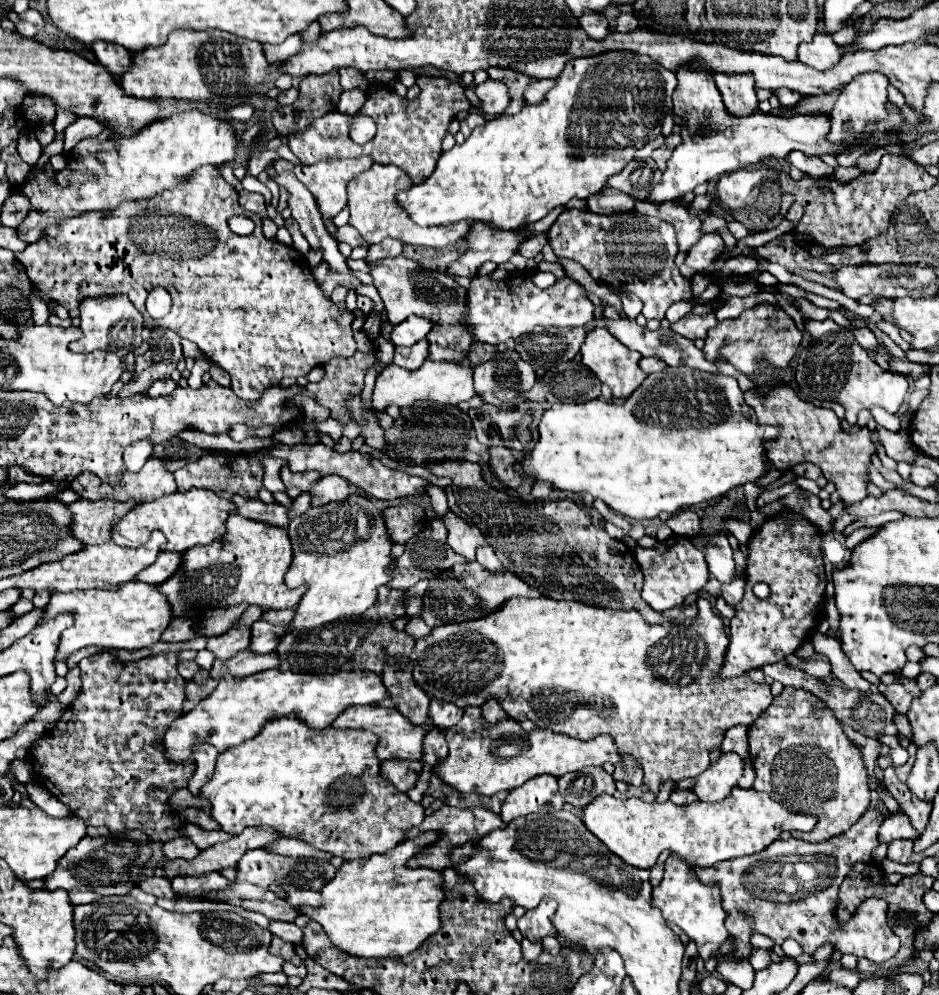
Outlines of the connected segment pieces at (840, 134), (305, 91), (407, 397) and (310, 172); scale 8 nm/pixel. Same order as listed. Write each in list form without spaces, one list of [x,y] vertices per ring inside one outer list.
[[[860,74],[856,76],[850,84],[844,86],[844,90],[838,96],[838,102],[834,104],[834,110],[830,112],[830,134],[828,140],[836,142],[838,138],[860,138],[864,134],[866,124],[870,122],[880,122],[888,116],[888,78],[884,74]]]
[[[334,72],[306,76],[300,82],[300,98],[290,106],[280,106],[272,112],[272,126],[280,138],[286,140],[288,132],[300,132],[302,128],[308,128],[316,118],[334,110],[334,102],[326,104],[326,98],[336,98],[330,94],[342,92],[342,88],[336,88],[336,82],[339,82],[339,78]]]
[[[426,360],[422,368],[410,372],[396,364],[390,364],[380,372],[374,384],[372,392],[372,408],[376,412],[386,412],[390,404],[396,404],[400,408],[414,408],[414,406],[456,406],[462,400],[470,400],[474,396],[472,386],[472,366],[470,364],[440,364]]]
[[[368,158],[320,160],[310,166],[296,166],[292,172],[312,192],[324,220],[334,218],[346,206],[346,184],[372,166]]]

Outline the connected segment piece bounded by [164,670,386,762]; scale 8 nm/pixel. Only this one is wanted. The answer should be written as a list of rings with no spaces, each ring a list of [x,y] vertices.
[[[262,670],[244,680],[230,676],[218,682],[218,688],[196,704],[188,714],[178,716],[164,736],[164,754],[170,762],[190,760],[196,744],[212,744],[220,752],[224,748],[248,740],[260,730],[260,724],[296,712],[308,728],[322,730],[348,706],[374,704],[386,696],[386,688],[378,674],[368,670],[336,672],[334,676],[308,676],[280,670]]]

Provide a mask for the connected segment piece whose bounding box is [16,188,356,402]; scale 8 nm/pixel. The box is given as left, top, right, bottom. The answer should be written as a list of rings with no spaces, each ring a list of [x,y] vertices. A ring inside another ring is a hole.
[[[178,188],[172,192],[164,192],[148,202],[132,202],[132,204],[122,204],[120,208],[112,212],[104,212],[104,216],[96,216],[96,212],[78,216],[78,218],[68,218],[60,226],[48,226],[44,236],[38,244],[30,244],[24,252],[16,252],[16,260],[26,268],[26,274],[30,282],[48,294],[52,300],[60,302],[64,308],[74,310],[78,308],[82,298],[88,296],[128,296],[132,304],[142,312],[144,316],[144,326],[146,328],[160,328],[166,326],[174,330],[178,336],[192,340],[200,352],[214,362],[216,366],[224,368],[230,378],[232,378],[232,388],[234,394],[242,400],[258,400],[270,386],[278,386],[282,378],[298,378],[306,376],[312,368],[324,366],[328,360],[336,356],[352,356],[356,352],[356,340],[352,336],[352,320],[354,314],[346,310],[346,306],[338,306],[330,300],[324,298],[320,286],[316,284],[310,266],[306,264],[304,256],[294,250],[292,246],[286,246],[278,240],[266,240],[262,234],[262,220],[258,214],[244,212],[250,216],[256,224],[254,232],[250,236],[238,236],[234,234],[226,220],[234,216],[234,210],[230,208],[230,200],[210,200],[208,208],[202,214],[192,214],[190,198],[184,198],[180,194],[178,202]],[[144,208],[162,208],[172,214],[182,214],[186,216],[192,224],[204,226],[212,232],[214,236],[214,246],[212,246],[212,236],[204,232],[204,228],[194,228],[184,220],[182,216],[168,216],[168,212],[148,212],[148,216],[140,216],[140,220],[134,220],[134,232],[132,236],[138,238],[140,248],[132,242],[130,238],[130,224],[134,216],[138,216],[138,210]],[[52,229],[59,229],[56,237],[52,237]],[[204,248],[210,248],[206,254],[198,256],[200,264],[160,264],[160,258],[170,258],[170,262],[178,262],[168,254],[158,254],[158,252],[180,252],[180,256],[196,256],[196,252],[202,252]],[[156,286],[162,286],[168,290],[172,296],[172,314],[166,316],[166,324],[150,318],[146,312],[144,300],[150,290]]]

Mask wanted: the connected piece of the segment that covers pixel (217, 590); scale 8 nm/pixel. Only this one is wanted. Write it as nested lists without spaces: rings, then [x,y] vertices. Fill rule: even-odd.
[[[231,514],[225,525],[227,531],[220,540],[184,552],[180,568],[166,582],[158,584],[158,592],[170,602],[172,616],[184,618],[198,608],[228,608],[236,604],[268,610],[294,608],[300,602],[304,588],[288,590],[284,584],[284,574],[292,562],[292,548],[286,530],[246,520],[239,514]],[[206,578],[210,584],[202,582]]]

